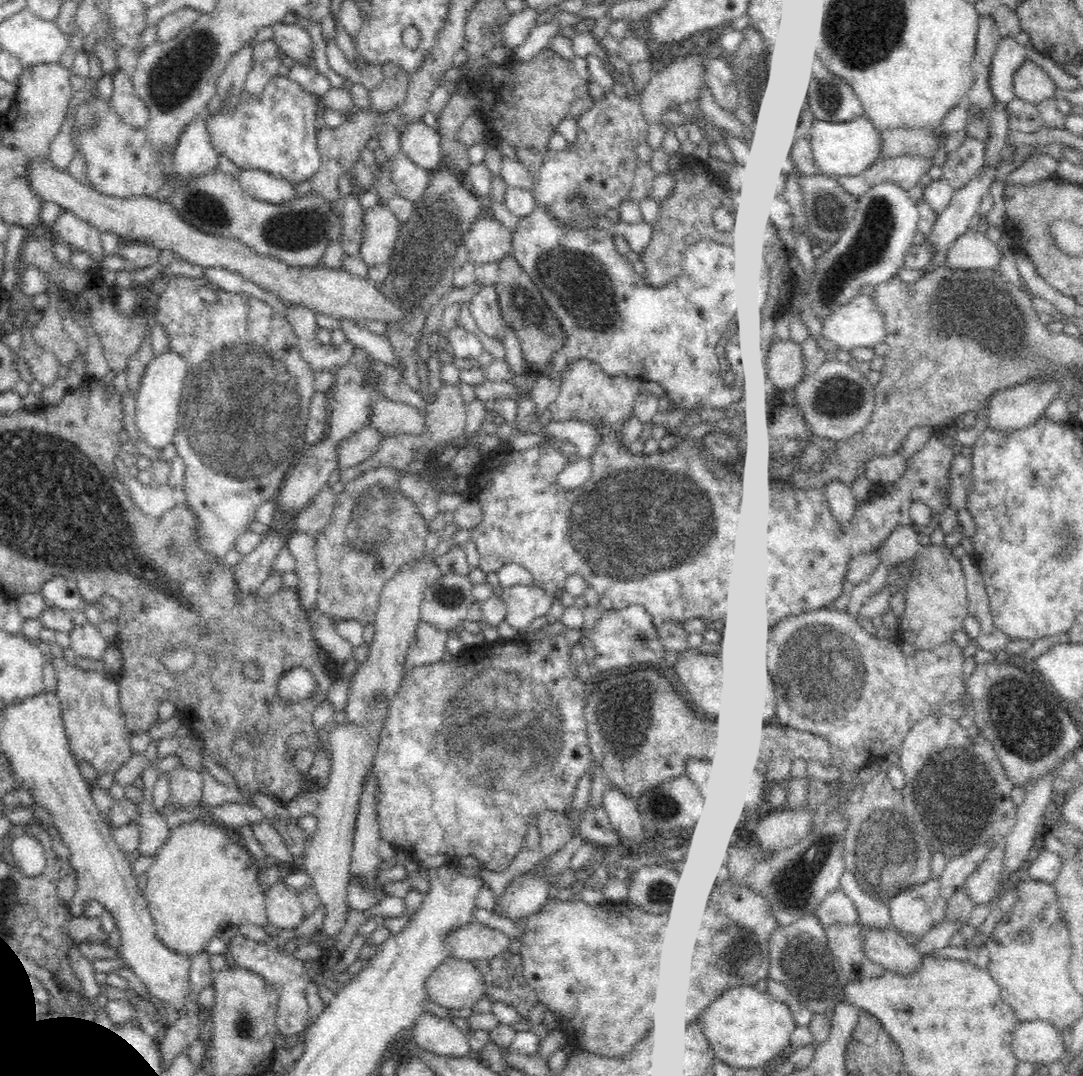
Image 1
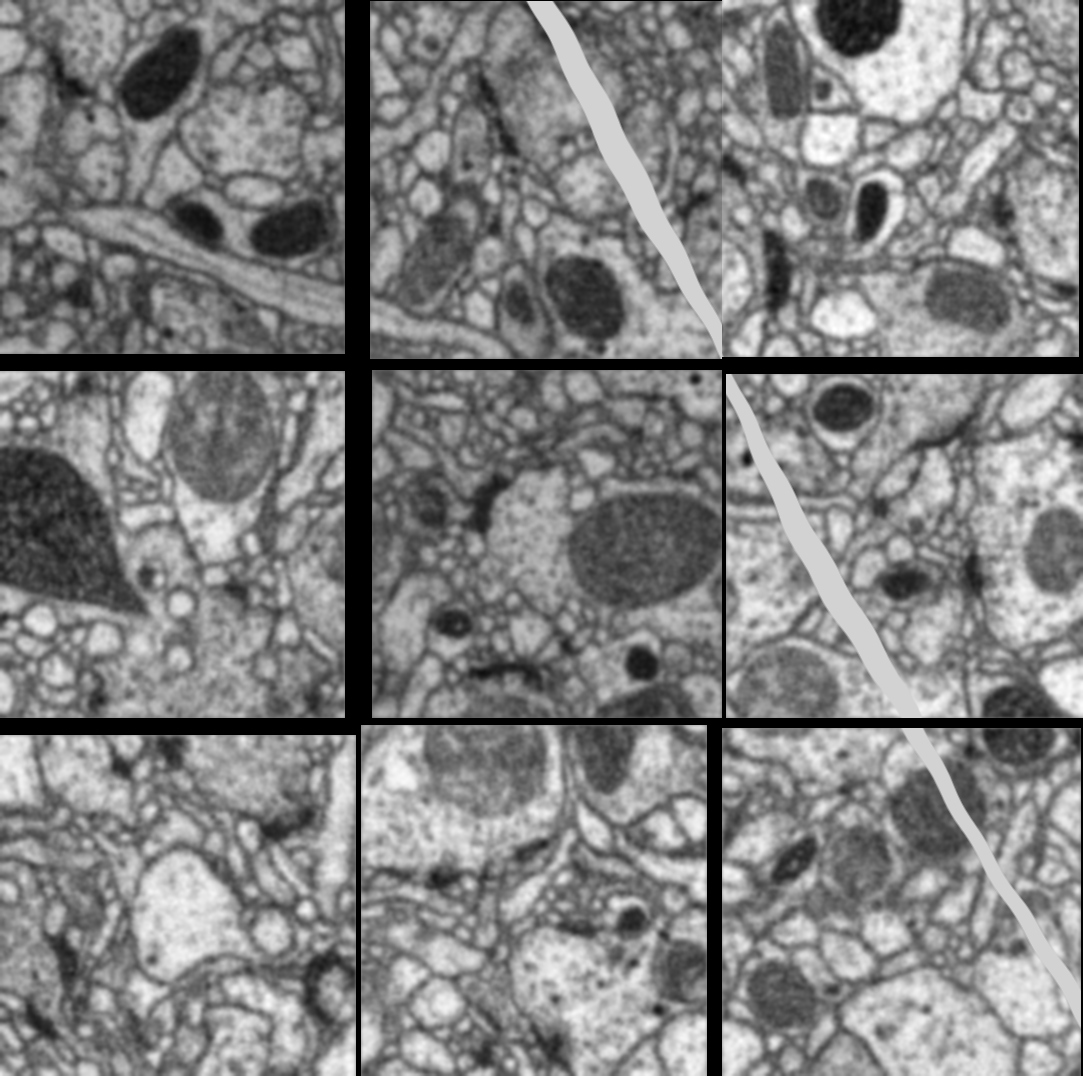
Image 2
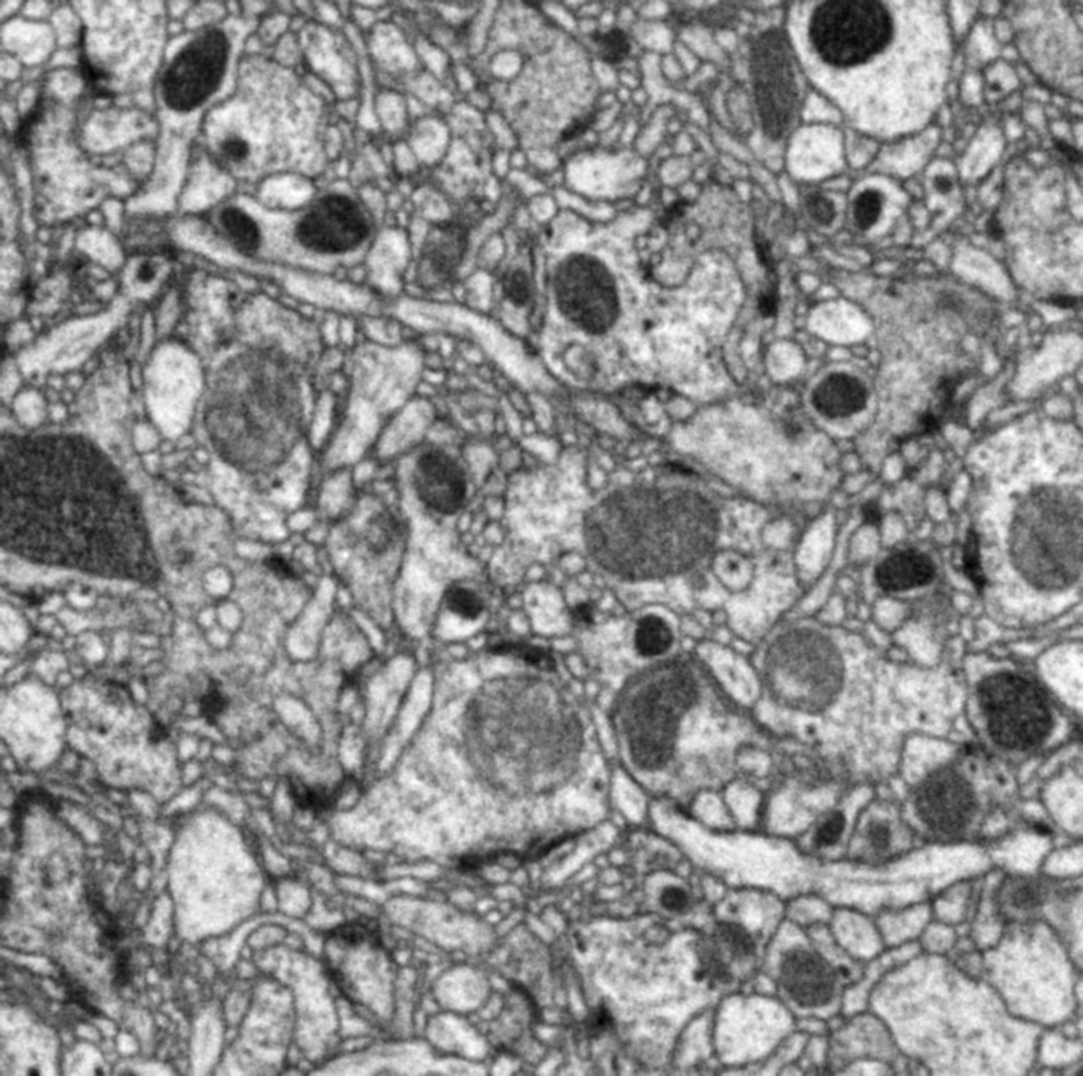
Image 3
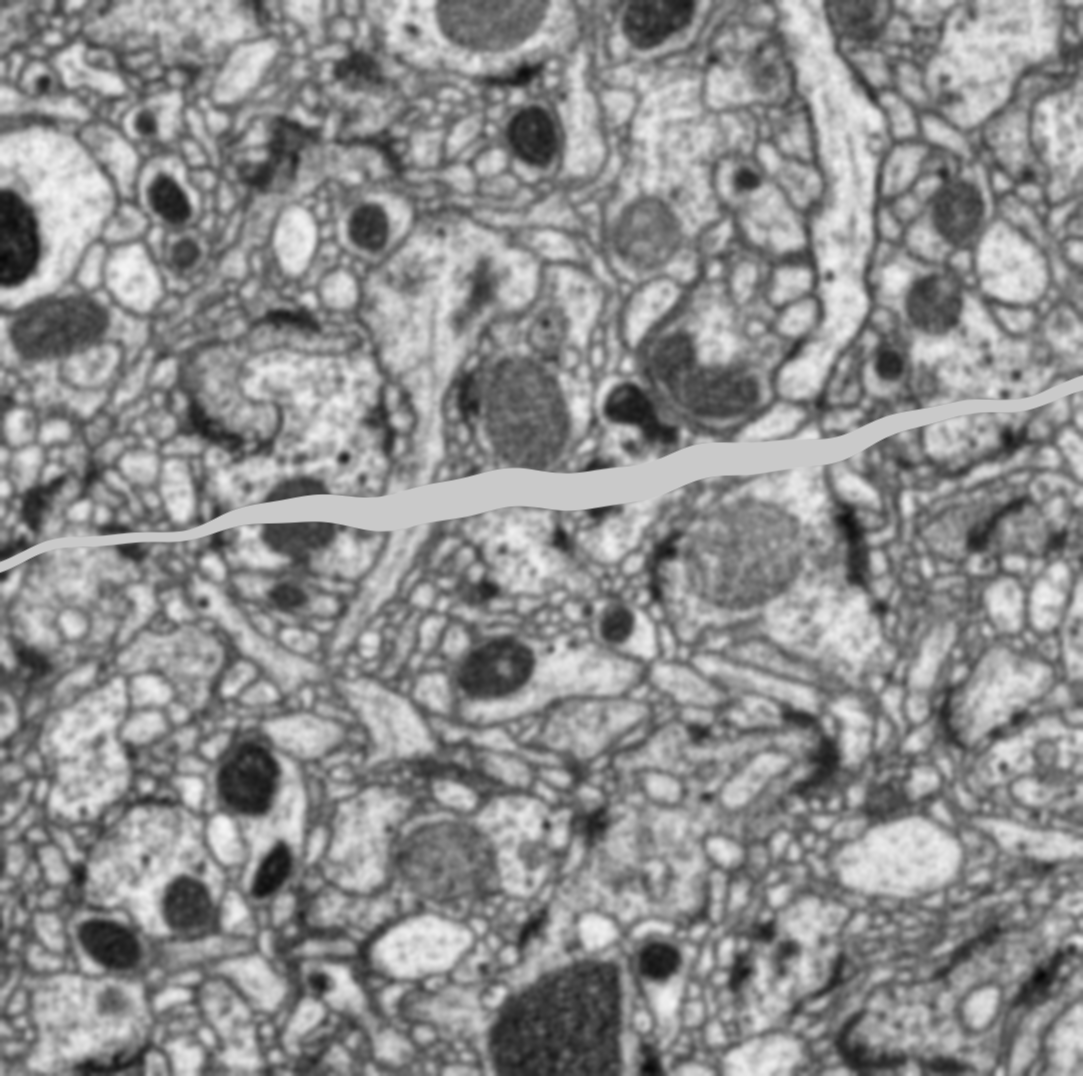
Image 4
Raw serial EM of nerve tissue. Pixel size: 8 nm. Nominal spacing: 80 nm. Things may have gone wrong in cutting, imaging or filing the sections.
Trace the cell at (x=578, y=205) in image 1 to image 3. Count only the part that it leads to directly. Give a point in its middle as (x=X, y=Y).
(x=596, y=174)

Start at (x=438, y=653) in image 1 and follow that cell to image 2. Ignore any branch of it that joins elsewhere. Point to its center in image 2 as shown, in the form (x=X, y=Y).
(x=431, y=673)

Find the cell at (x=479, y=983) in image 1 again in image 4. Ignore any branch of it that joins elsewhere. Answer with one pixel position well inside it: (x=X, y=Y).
(x=1004, y=600)

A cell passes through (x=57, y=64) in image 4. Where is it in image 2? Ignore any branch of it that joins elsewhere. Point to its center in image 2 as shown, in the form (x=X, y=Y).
(x=980, y=162)

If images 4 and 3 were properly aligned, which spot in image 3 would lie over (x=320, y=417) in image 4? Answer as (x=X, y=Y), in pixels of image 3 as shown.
(x=669, y=329)

